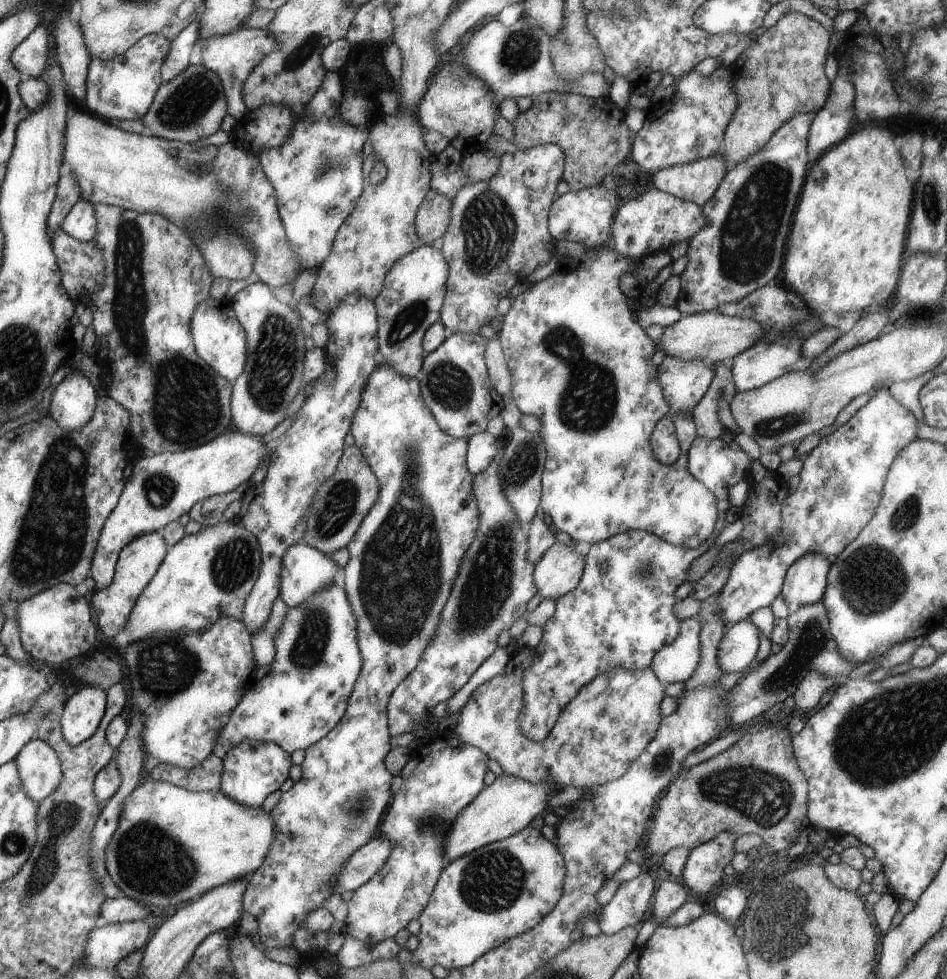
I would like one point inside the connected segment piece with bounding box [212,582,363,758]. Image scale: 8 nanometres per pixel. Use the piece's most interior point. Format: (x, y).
(306, 693)

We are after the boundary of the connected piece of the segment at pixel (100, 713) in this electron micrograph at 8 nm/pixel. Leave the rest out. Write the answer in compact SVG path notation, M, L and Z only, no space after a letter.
M95 685L80 688L59 710L64 740L78 746L90 739L102 726L106 710L104 690Z

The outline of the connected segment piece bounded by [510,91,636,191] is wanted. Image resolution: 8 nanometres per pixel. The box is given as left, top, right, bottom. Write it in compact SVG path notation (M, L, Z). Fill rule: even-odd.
M542 93L533 97L531 108L520 113L515 122L512 143L519 149L529 149L535 142L553 142L567 156L564 180L572 191L602 183L606 174L630 154L636 133L626 123L626 110L621 109L610 98L583 97L574 93Z

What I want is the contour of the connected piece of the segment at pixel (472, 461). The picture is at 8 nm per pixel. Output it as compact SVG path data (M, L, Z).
M476 433L469 439L467 468L473 475L484 472L497 457L497 440L490 433Z

